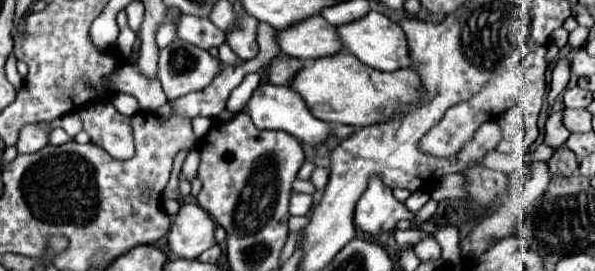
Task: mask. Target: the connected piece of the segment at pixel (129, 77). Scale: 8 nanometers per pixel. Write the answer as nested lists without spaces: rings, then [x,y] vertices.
[[[122,64],[114,74],[112,74],[114,90],[130,94],[138,100],[140,110],[156,112],[162,104],[168,102],[164,96],[162,84],[156,78],[146,78],[140,74],[136,64]]]

